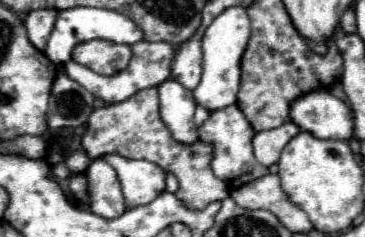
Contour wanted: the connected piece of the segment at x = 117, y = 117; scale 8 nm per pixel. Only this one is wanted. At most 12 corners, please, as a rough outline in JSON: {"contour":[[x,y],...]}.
{"contour":[[158,89],[94,109],[82,149],[146,159],[194,211],[228,197],[210,145],[178,145]]}

